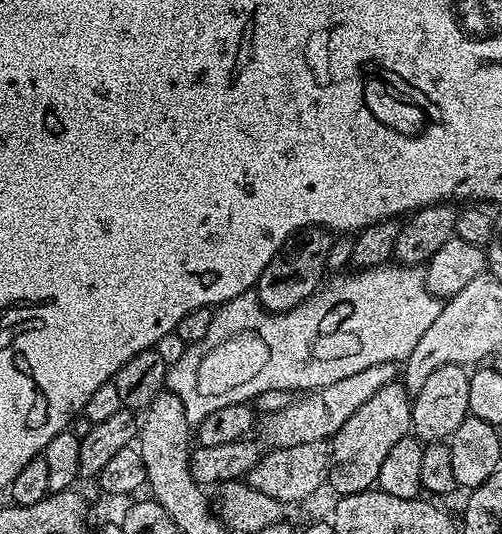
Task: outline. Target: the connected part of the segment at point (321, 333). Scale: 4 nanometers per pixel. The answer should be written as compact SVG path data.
M388 261L380 264L379 267L355 269L350 273L336 274L334 277L331 277L331 280L329 279L322 284L321 289L317 290L314 295L309 296L303 303L285 312L273 313L267 311L266 308L260 306L259 299L255 293L238 295L227 303L219 304L217 310L211 316L211 324L205 333L205 337L201 337L201 341L184 346L182 348L183 352L179 355L179 360L176 363L172 362L167 368L166 386L179 395L191 425L198 425L202 419L209 417L209 413L213 413L213 409L221 409L221 405L225 405L229 401L254 401L258 394L264 393L264 391L269 389L306 393L317 387L333 385L333 381L342 381L343 378L350 377L353 373L361 373L361 369L369 369L369 365L381 365L382 363L402 364L403 360L409 357L409 353L413 353L413 348L417 345L417 341L421 341L421 336L425 334L425 329L429 329L429 325L433 325L433 321L437 321L437 313L441 303L438 298L431 295L426 287L426 277L422 266L408 267L406 265L396 265L394 262Z

